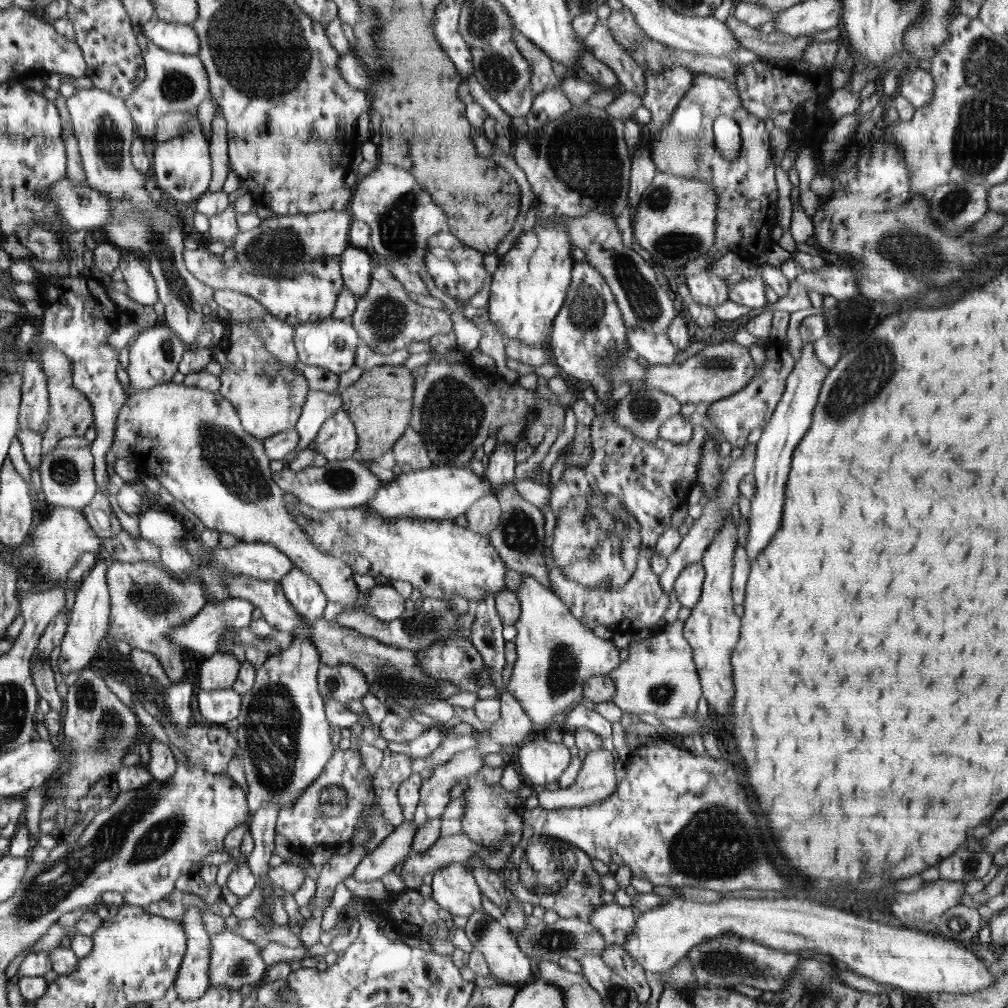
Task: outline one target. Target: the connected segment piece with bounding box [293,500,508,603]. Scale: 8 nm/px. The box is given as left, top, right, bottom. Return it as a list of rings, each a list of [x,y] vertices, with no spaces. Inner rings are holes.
[[[301,500],[296,501],[296,511],[293,512],[293,519],[307,532],[316,548],[327,550],[332,557],[340,557],[351,565],[356,574],[369,574],[370,576],[386,576],[391,580],[403,580],[409,582],[414,589],[422,593],[423,598],[450,599],[462,597],[472,603],[484,599],[484,594],[492,593],[494,598],[498,593],[506,591],[504,576],[508,570],[503,557],[500,556],[491,543],[490,535],[481,535],[472,531],[469,527],[462,527],[455,519],[432,520],[422,518],[381,518],[371,506],[337,509],[331,512],[316,510]],[[304,516],[313,518],[312,524],[306,522]]]

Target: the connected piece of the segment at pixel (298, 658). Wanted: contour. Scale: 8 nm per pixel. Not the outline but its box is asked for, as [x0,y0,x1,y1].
[228,630,332,851]

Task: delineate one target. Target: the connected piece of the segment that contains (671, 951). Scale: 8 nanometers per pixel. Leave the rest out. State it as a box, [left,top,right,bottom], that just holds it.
[621,895,998,994]

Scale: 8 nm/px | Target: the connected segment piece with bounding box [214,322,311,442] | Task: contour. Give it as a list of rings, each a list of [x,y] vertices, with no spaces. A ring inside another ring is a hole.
[[[228,322],[222,345],[214,349],[214,359],[222,366],[219,394],[231,401],[243,429],[258,441],[264,441],[288,429],[294,429],[302,414],[310,386],[299,368],[282,367],[264,347],[258,331],[246,323]]]

